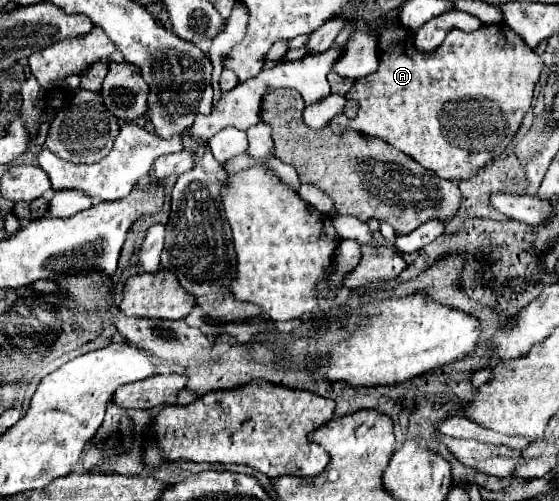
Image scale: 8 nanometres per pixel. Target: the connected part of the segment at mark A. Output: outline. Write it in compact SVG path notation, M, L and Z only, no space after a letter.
M388 23L378 35L380 65L366 77L356 79L346 99L358 103L356 117L338 115L330 129L334 135L344 131L358 131L376 137L412 157L418 165L434 171L442 179L470 179L494 157L508 147L526 111L532 105L532 91L542 73L542 59L504 23L484 25L480 31L464 33L450 31L440 47L434 51L418 51L414 47L414 33Z

